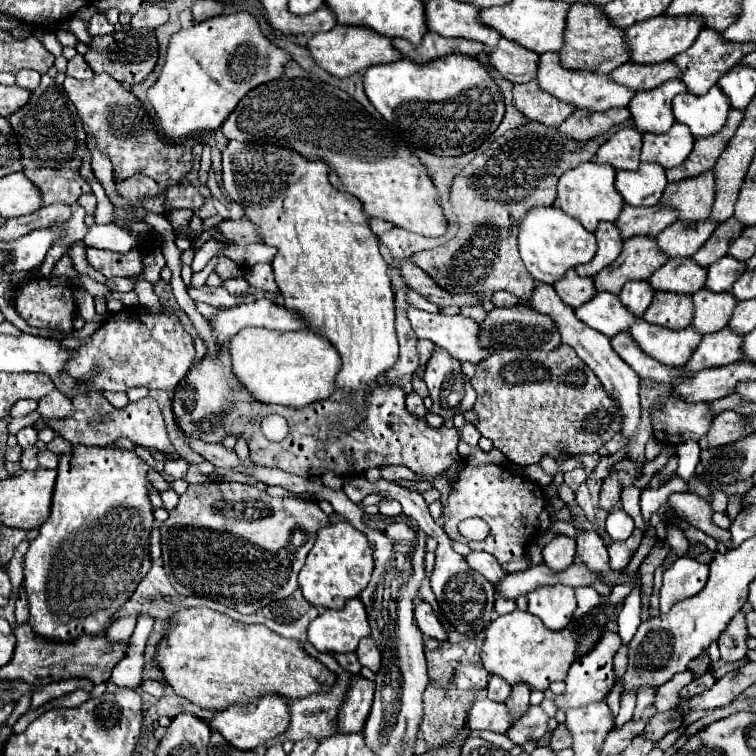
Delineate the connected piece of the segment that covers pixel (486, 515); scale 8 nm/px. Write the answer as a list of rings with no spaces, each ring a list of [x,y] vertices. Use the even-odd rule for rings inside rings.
[[[463,461],[459,469],[459,479],[443,507],[443,521],[445,521],[443,529],[449,537],[469,545],[471,549],[491,553],[499,561],[503,571],[525,571],[529,567],[527,559],[529,533],[537,533],[539,515],[545,509],[545,505],[547,499],[541,487],[535,485],[531,479],[527,479],[523,473],[515,473],[505,465],[493,465],[493,463],[473,465],[469,461]],[[469,517],[481,517],[491,527],[489,535],[479,543],[467,541],[457,529],[457,525]]]

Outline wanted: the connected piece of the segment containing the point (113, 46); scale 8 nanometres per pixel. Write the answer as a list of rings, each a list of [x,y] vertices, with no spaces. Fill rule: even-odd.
[[[131,29],[131,31],[115,31],[111,35],[93,37],[83,57],[87,65],[93,69],[93,73],[109,73],[119,83],[131,87],[135,83],[141,83],[153,71],[157,55],[159,55],[159,45],[155,33],[151,29],[141,29],[141,31]]]

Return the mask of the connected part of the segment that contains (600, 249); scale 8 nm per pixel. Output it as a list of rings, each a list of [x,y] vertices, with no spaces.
[[[601,221],[601,225],[595,231],[595,237],[597,237],[597,253],[595,253],[595,257],[591,259],[591,263],[585,263],[585,265],[575,267],[575,271],[581,277],[593,277],[603,267],[611,265],[619,257],[619,253],[621,253],[623,241],[619,237],[619,231],[617,231],[615,223]]]

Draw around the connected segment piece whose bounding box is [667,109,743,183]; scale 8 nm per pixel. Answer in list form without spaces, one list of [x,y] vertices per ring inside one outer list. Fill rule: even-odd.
[[[731,109],[725,127],[717,135],[711,135],[711,137],[705,137],[705,139],[695,139],[693,153],[689,155],[689,159],[685,159],[685,163],[681,163],[681,167],[667,171],[667,181],[677,183],[677,181],[683,181],[683,179],[691,179],[695,175],[701,175],[705,171],[711,171],[715,161],[719,159],[721,151],[727,147],[729,139],[737,131],[741,119],[743,119],[743,111]]]

